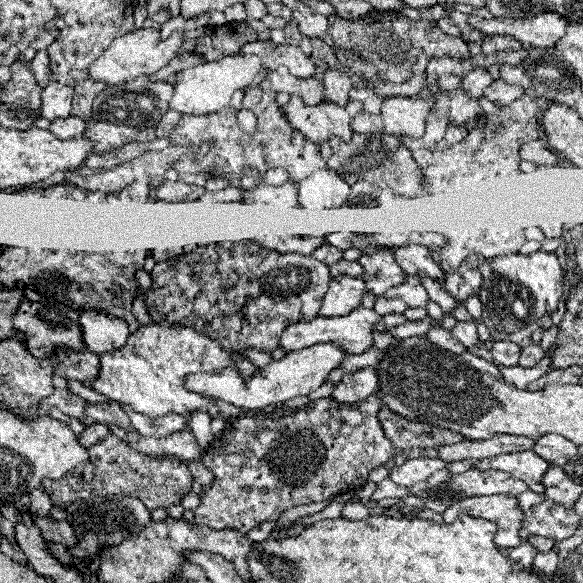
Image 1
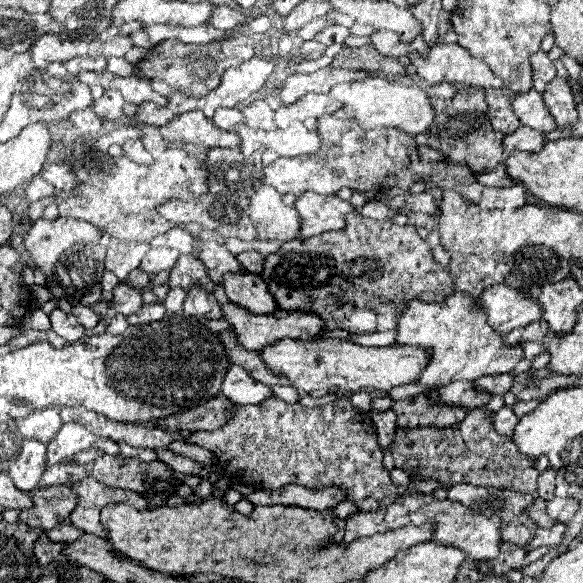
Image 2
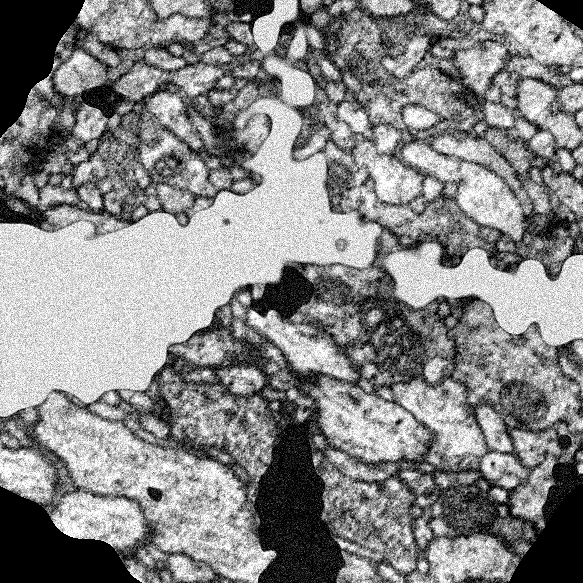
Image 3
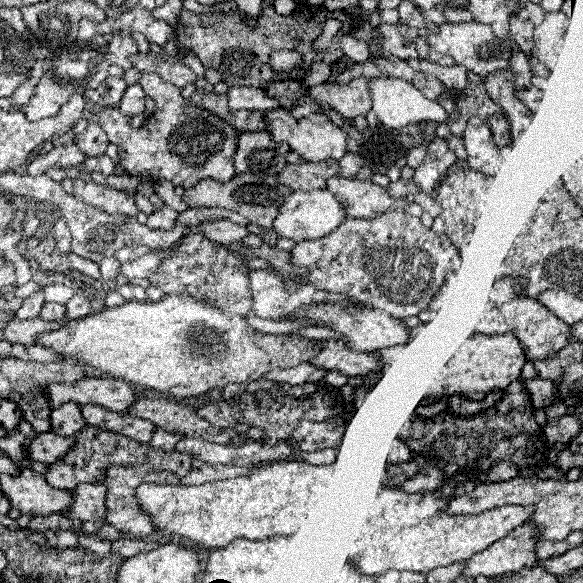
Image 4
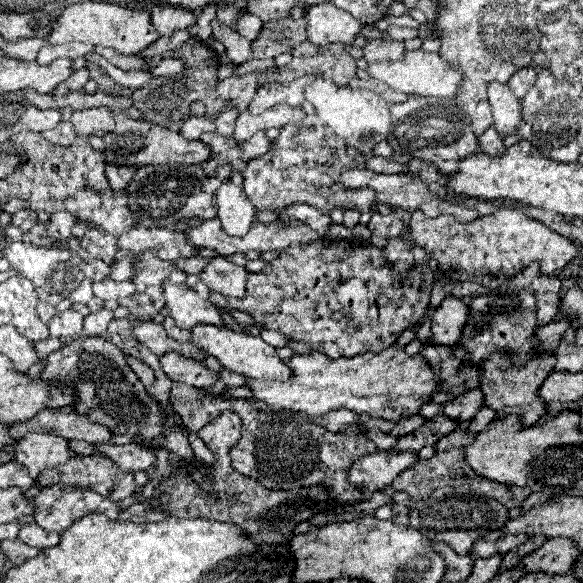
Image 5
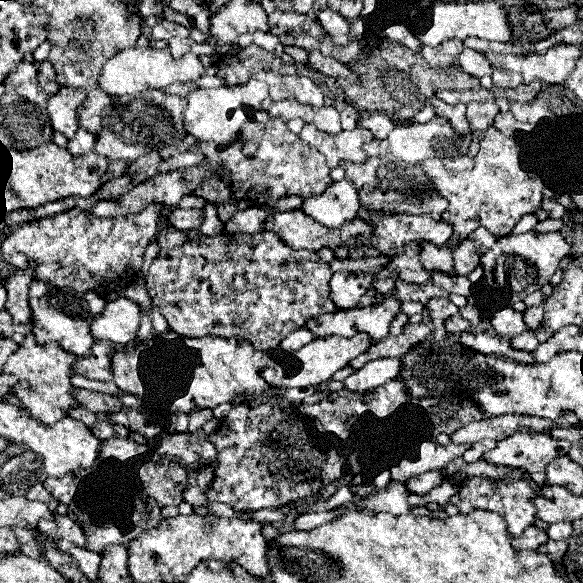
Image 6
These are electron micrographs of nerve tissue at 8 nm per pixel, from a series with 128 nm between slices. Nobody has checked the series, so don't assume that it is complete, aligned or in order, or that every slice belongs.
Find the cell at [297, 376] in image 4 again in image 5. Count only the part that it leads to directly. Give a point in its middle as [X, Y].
[180, 369]

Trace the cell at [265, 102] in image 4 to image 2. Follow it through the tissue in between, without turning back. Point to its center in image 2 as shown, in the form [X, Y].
[226, 119]

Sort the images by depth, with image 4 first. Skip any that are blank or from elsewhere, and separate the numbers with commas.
4, 3, 2, 1, 6, 5

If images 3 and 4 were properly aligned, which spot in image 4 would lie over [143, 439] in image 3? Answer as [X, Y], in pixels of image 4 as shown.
[220, 483]

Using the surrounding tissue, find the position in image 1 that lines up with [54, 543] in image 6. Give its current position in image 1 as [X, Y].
[54, 555]

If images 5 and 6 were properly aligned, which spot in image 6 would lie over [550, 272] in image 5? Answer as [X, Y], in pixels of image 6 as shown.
[32, 272]

